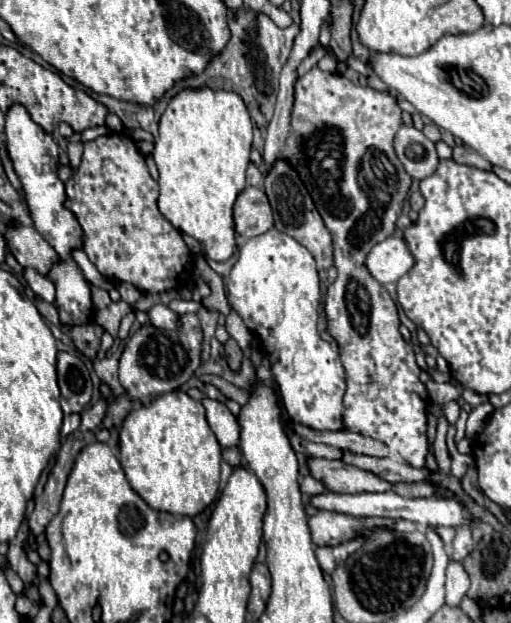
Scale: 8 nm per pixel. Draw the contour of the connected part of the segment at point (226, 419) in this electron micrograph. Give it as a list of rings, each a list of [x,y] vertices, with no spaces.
[[[203,399],[203,405],[207,409],[211,431],[215,433],[221,447],[239,447],[239,421],[231,415],[231,411],[213,399]]]

